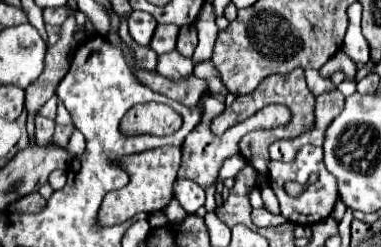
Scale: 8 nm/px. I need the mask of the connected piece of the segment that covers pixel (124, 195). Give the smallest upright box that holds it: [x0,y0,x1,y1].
[99,147,181,225]

